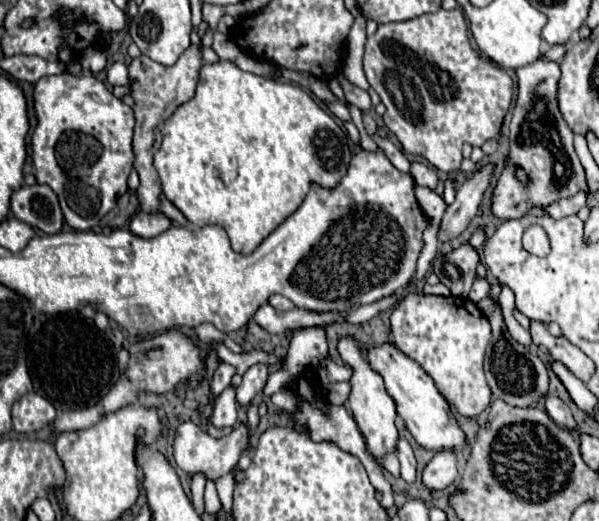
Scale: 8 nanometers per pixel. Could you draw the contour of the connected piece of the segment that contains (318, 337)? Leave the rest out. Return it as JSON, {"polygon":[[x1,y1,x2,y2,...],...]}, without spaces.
{"polygon":[[325,326,299,328,291,336,289,352,277,372,269,376,269,382,263,390,265,396,281,392,291,386,291,380,307,372,311,366,317,366,327,356,327,336]]}

